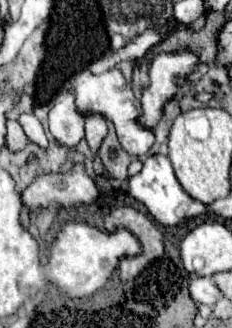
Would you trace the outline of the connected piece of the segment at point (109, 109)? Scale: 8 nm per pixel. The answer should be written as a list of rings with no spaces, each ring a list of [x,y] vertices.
[[[112,67],[100,75],[90,73],[88,69],[78,73],[72,85],[74,97],[76,97],[76,109],[82,115],[102,115],[106,119],[110,119],[116,127],[116,135],[118,141],[122,145],[122,149],[132,155],[132,157],[142,157],[148,153],[148,149],[154,143],[154,131],[152,129],[144,129],[144,125],[140,123],[140,109],[134,103],[134,93],[130,91],[130,87],[124,81],[124,75],[120,69]]]

